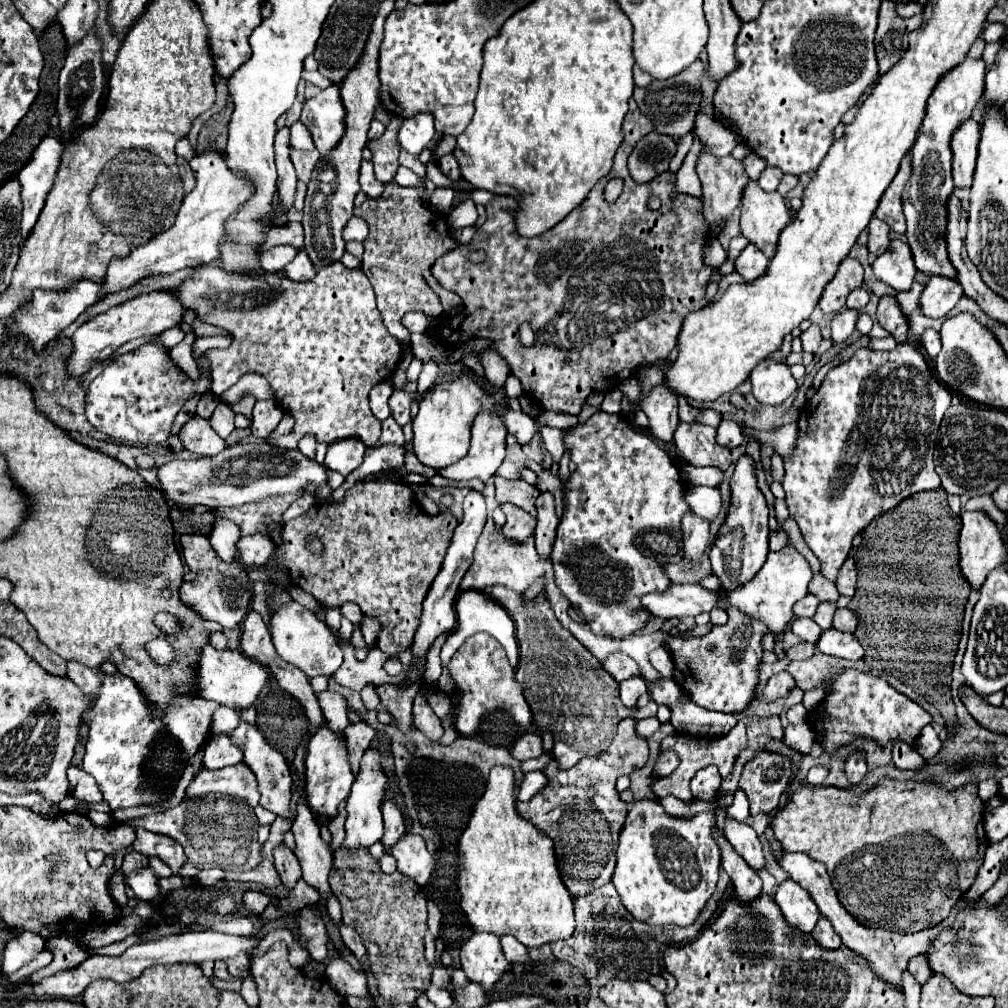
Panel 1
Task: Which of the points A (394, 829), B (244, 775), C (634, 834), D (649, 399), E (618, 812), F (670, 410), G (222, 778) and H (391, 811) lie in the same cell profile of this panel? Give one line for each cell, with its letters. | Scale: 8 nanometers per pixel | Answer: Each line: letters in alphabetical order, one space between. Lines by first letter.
A H
B G
C
D F
E

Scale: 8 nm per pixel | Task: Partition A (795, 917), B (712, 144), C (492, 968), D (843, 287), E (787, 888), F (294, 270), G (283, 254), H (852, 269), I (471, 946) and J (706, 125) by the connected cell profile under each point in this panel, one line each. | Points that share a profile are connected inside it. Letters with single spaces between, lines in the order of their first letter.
A E
B J
C I
D H
F
G

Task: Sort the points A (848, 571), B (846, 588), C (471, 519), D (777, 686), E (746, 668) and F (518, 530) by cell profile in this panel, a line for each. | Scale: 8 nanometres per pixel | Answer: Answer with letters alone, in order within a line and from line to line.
A B
C
D
E
F

